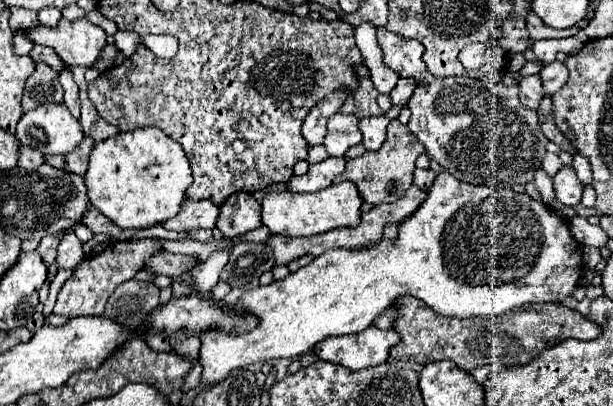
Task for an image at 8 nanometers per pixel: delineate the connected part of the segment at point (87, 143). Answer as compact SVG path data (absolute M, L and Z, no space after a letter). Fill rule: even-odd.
M84 136L84 140L72 152L62 154L62 156L44 156L44 160L46 160L46 164L50 164L54 168L82 176L86 172L88 154L90 154L92 146L94 146L94 140L90 136Z

